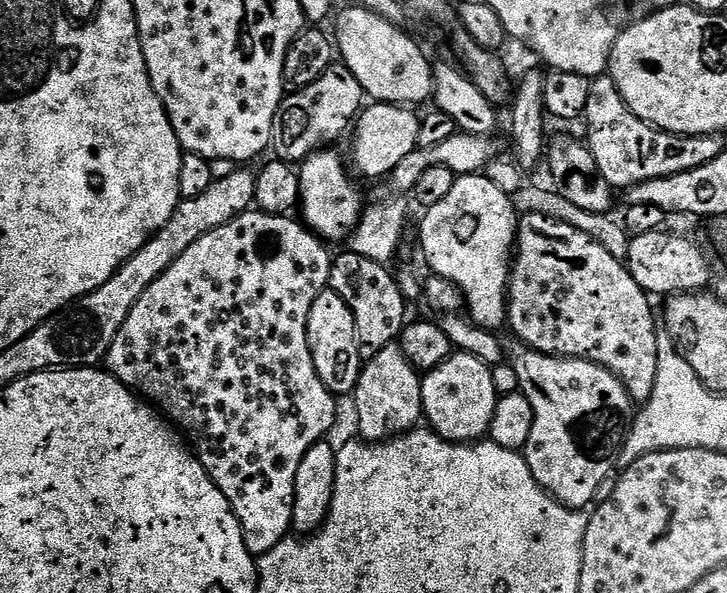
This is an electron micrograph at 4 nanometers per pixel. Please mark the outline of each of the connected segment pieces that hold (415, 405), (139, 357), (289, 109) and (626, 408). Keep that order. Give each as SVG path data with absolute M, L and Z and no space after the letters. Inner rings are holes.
M399 343L378 350L378 354L367 357L361 367L356 383L356 416L360 419L360 432L365 441L379 442L411 432L421 423L424 407L422 406L421 373L413 368L406 358Z
M251 211L243 212L230 222L218 226L218 230L210 230L182 258L178 258L151 286L134 302L134 310L122 322L122 330L114 338L106 357L107 371L117 376L124 385L139 394L145 401L151 402L187 439L202 466L210 474L210 478L226 494L234 514L244 531L244 541L252 555L259 558L274 550L278 542L289 535L292 528L292 507L294 506L294 478L298 474L298 466L302 458L306 458L306 450L310 446L321 443L324 436L332 428L336 420L337 397L318 378L318 370L314 370L314 358L308 345L308 319L310 306L314 306L314 298L328 288L328 279L334 259L333 253L328 253L325 241L309 230L299 219L291 220L291 215L273 216L270 212L257 211L252 216Z
M333 62L310 86L289 91L274 114L271 151L275 159L303 162L315 152L327 149L344 131L353 127L365 107L366 97L358 78L342 62Z
M512 338L509 341L506 344L507 363L514 366L520 391L534 409L534 426L522 450L524 461L530 466L538 486L546 489L559 504L573 510L587 509L597 499L596 491L603 486L604 479L613 475L612 467L617 467L620 449L624 447L634 419L632 396L624 383L601 364L589 360L569 360L566 356L547 356L521 340Z

